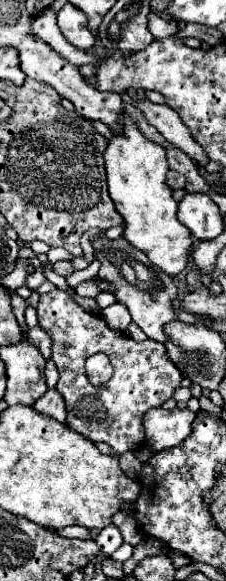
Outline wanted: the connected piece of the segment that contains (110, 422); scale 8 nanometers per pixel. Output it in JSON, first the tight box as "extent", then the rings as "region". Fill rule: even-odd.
{"extent":[36,288,182,454],"region":[[[58,288],[42,294],[36,310],[40,328],[52,338],[52,360],[60,374],[58,392],[62,394],[67,408],[66,424],[92,442],[106,442],[118,454],[140,448],[146,440],[142,428],[144,414],[170,400],[182,382],[178,368],[164,352],[164,344],[150,338],[136,342],[128,334],[108,328],[98,314],[82,310]],[[98,352],[104,352],[110,358],[114,374],[108,382],[94,386],[86,378],[84,362],[88,356]],[[82,396],[86,396],[86,400],[82,400]],[[82,404],[86,404],[86,408],[82,408]]]}

